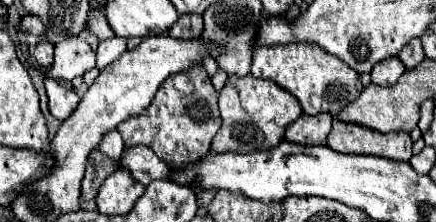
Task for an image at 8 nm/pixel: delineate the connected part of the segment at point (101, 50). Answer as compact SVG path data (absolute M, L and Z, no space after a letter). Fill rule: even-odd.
M113 37L107 41L101 41L97 47L97 69L105 69L109 63L119 59L125 51L125 39L123 37Z

